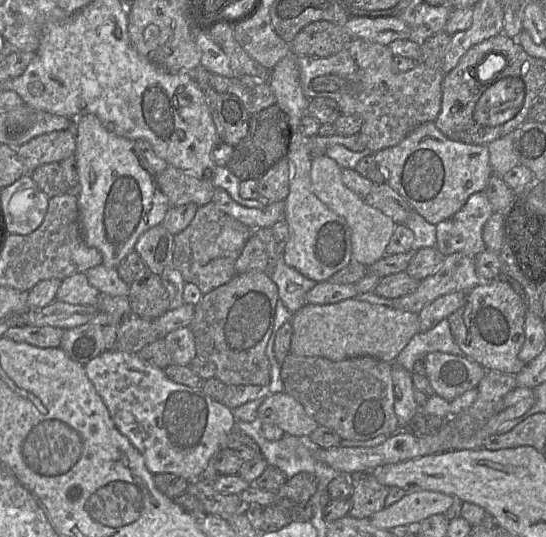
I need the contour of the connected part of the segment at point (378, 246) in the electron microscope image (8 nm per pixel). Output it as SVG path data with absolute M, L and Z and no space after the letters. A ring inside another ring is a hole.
M323 155L311 163L311 185L316 197L331 211L342 216L351 228L352 262L366 267L386 255L386 247L393 235L396 223L380 210L369 206L363 197L352 192L342 182L342 168L332 158Z

